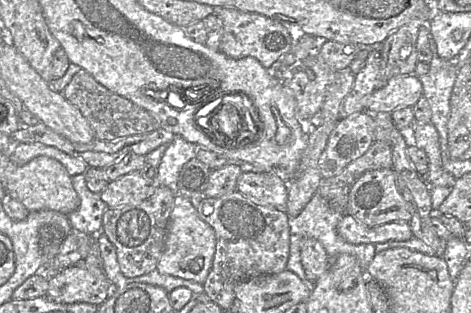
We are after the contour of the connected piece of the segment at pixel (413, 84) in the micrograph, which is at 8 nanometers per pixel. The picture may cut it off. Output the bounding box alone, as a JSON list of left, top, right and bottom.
[365,74,421,115]

